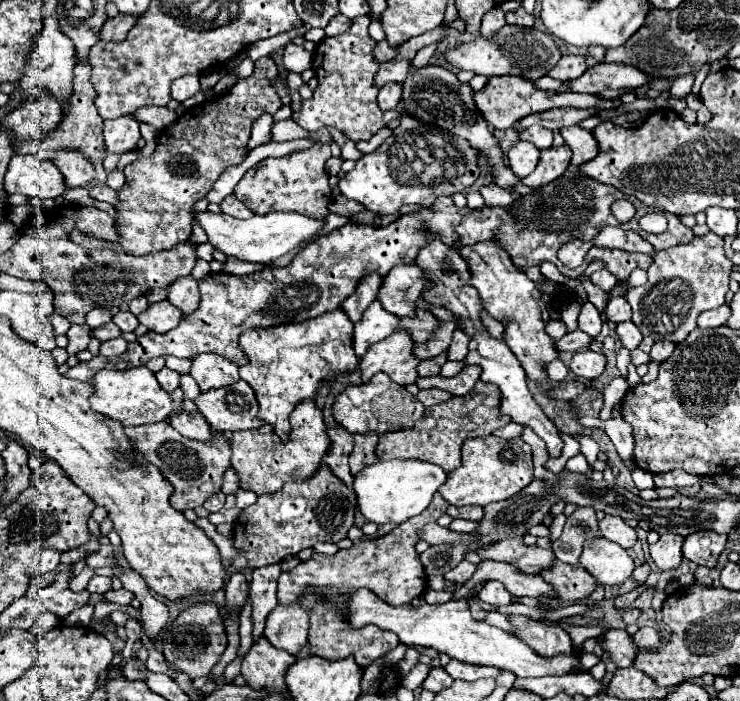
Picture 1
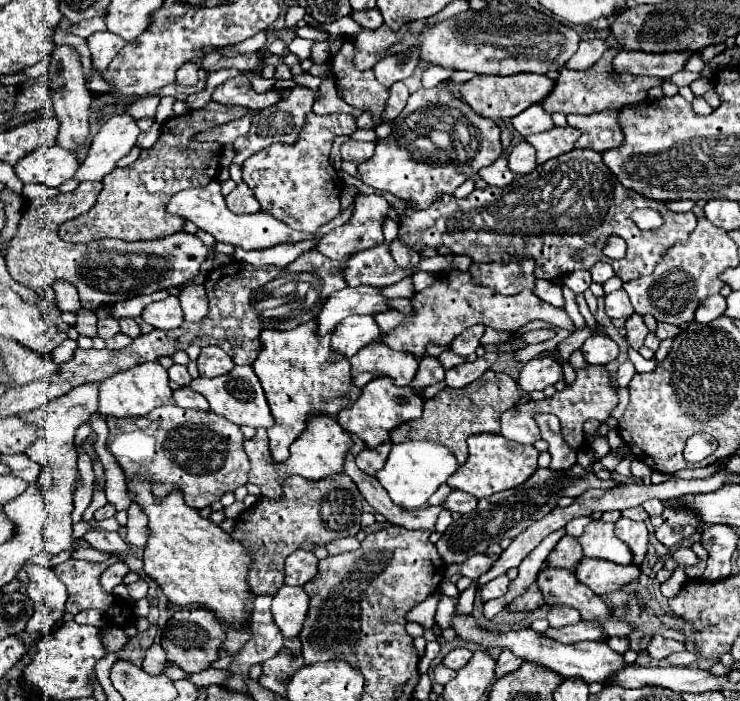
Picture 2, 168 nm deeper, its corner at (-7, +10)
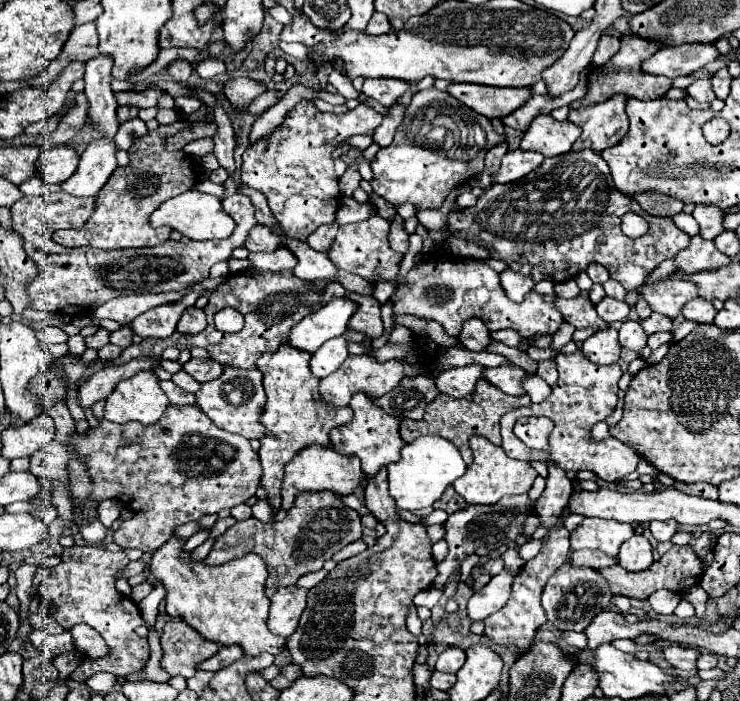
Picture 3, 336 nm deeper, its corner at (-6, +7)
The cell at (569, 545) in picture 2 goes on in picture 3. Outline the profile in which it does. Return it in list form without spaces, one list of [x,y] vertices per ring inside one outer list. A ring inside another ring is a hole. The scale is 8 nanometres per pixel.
[[[583,549],[583,551],[571,551],[571,561],[577,567],[591,567],[591,569],[601,569],[601,567],[609,567],[613,563],[617,563],[617,559],[607,557],[601,551],[593,551],[593,549]]]

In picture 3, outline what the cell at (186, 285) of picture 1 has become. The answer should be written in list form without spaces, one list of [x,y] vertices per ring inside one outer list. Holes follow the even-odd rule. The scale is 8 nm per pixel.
[[[193,305],[191,309],[185,309],[185,313],[181,315],[177,331],[179,333],[191,333],[191,335],[195,335],[195,333],[201,333],[205,327],[207,327],[207,321],[205,321],[203,309],[199,309],[199,307]]]

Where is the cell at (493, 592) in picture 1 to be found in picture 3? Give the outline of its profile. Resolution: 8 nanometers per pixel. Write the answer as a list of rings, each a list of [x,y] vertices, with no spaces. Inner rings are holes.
[[[501,571],[499,575],[495,575],[479,593],[475,593],[469,599],[467,615],[473,621],[477,621],[477,619],[487,619],[495,611],[499,611],[507,603],[509,595],[511,595],[511,583],[513,583],[511,573]]]

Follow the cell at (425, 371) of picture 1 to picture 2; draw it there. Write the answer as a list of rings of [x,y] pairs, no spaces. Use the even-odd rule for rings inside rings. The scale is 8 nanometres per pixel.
[[[424,356],[420,366],[418,366],[418,372],[416,372],[414,380],[408,386],[414,390],[414,394],[422,396],[426,386],[438,384],[442,380],[444,380],[444,368],[440,366],[440,362],[436,358],[432,358],[432,356]]]

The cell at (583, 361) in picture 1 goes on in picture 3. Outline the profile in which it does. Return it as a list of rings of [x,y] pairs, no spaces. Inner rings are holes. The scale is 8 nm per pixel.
[[[603,329],[593,333],[581,347],[583,355],[597,363],[597,365],[611,365],[617,363],[619,353],[621,353],[621,345],[617,341],[617,329]]]

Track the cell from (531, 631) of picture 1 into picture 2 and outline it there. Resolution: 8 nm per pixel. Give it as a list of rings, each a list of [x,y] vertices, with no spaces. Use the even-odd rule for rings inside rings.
[[[552,604],[550,612],[548,612],[548,622],[552,628],[562,628],[566,624],[574,624],[580,622],[580,614],[578,610],[564,606],[564,604]]]

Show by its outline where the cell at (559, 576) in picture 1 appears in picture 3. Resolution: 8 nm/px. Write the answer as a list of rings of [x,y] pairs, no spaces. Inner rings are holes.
[[[673,545],[665,557],[655,561],[649,569],[629,573],[621,569],[621,565],[611,565],[605,569],[599,569],[599,573],[609,581],[609,587],[613,589],[613,595],[627,595],[627,597],[637,597],[637,599],[647,599],[653,591],[657,589],[671,589],[671,591],[685,591],[687,587],[695,585],[703,573],[703,563],[697,559],[697,555],[691,551],[689,545],[677,547]]]

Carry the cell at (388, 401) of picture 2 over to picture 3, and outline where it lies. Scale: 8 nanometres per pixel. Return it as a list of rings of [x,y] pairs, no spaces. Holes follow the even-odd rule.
[[[355,393],[349,407],[353,409],[353,421],[331,429],[331,445],[343,455],[357,455],[365,477],[373,477],[381,465],[389,465],[401,457],[401,447],[405,441],[399,437],[399,417],[389,417],[385,411],[373,405],[373,399],[365,393]]]

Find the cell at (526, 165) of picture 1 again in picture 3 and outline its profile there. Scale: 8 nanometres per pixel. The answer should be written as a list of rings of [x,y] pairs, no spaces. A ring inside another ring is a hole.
[[[523,149],[507,151],[505,157],[501,159],[501,169],[495,175],[495,183],[517,181],[517,179],[525,177],[529,171],[537,169],[537,165],[541,165],[541,161],[543,161],[541,153],[523,151]]]

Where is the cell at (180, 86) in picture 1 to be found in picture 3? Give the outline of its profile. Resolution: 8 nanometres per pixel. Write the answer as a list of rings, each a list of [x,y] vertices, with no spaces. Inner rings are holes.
[[[177,59],[177,61],[173,61],[169,67],[167,67],[167,71],[169,71],[169,75],[171,75],[171,79],[173,81],[177,81],[177,83],[185,83],[189,77],[191,77],[191,63],[189,61],[183,61],[183,59]]]

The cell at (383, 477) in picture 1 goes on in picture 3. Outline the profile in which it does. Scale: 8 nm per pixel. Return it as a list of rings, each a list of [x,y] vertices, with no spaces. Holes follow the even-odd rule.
[[[423,435],[407,443],[401,449],[401,459],[387,465],[387,471],[389,471],[387,477],[389,493],[395,499],[397,507],[415,511],[415,509],[431,507],[441,497],[445,487],[449,487],[457,477],[465,473],[465,461],[461,453],[455,449],[455,445],[449,443],[447,439],[437,435]]]

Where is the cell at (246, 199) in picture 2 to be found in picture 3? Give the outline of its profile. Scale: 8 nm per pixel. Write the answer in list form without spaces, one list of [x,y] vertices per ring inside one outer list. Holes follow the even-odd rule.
[[[65,191],[47,193],[41,197],[21,197],[13,207],[13,231],[23,239],[27,257],[37,265],[37,275],[29,281],[29,297],[33,307],[39,311],[51,311],[67,317],[87,317],[99,305],[135,293],[165,293],[181,291],[209,277],[209,269],[231,257],[235,247],[241,247],[247,239],[249,229],[257,225],[255,207],[243,193],[233,193],[223,199],[223,209],[237,223],[233,235],[221,241],[165,241],[155,247],[143,249],[67,249],[57,245],[51,235],[57,229],[81,227],[95,211],[93,197],[73,197]]]

